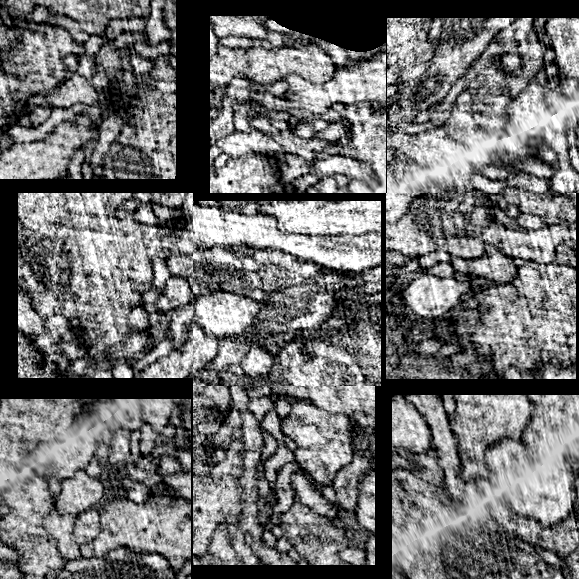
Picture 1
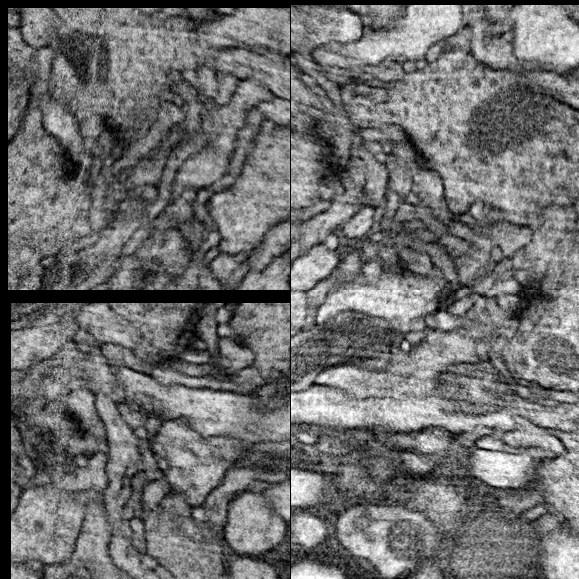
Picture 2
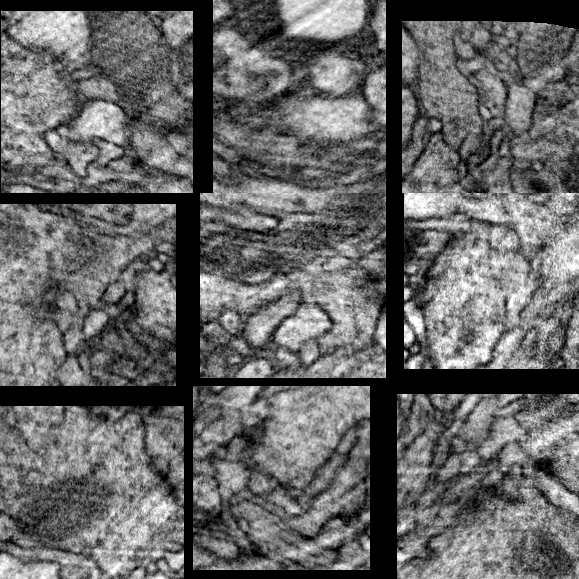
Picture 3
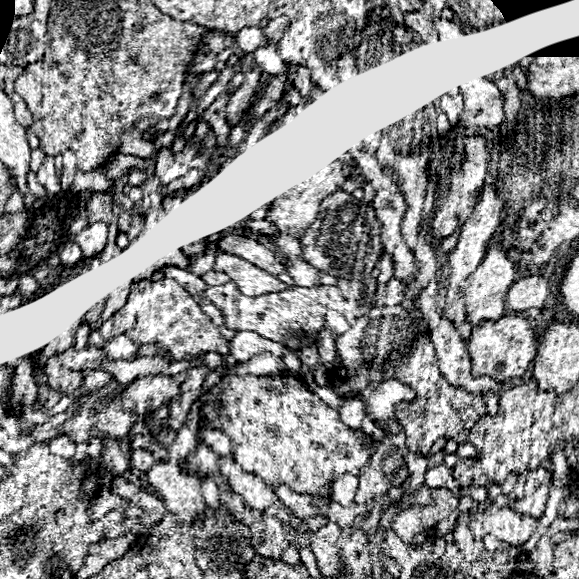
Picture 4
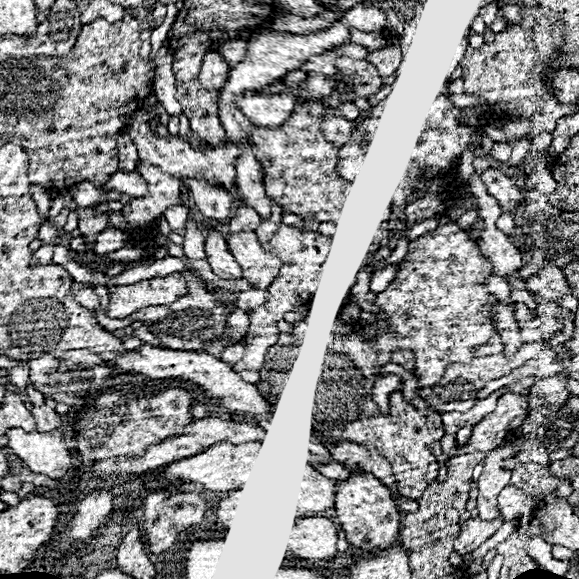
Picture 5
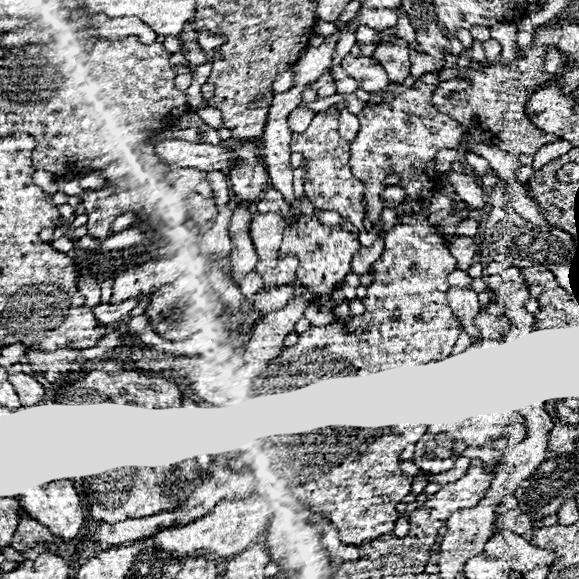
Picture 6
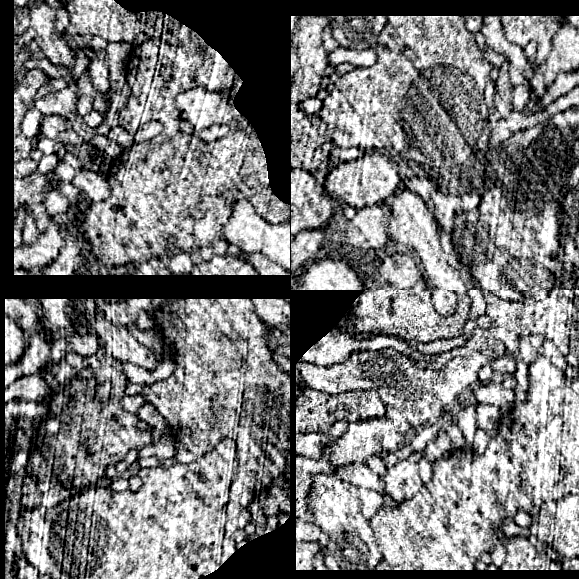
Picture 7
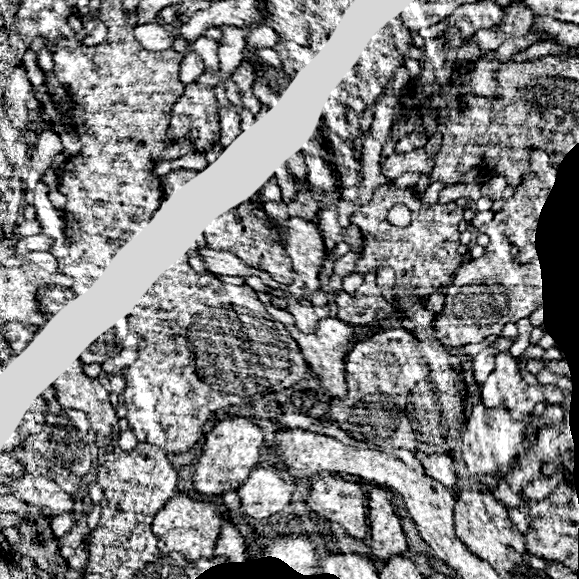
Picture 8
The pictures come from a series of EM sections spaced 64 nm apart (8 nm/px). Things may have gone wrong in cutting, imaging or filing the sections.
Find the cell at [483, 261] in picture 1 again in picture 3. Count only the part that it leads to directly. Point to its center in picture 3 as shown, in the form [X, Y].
[78, 153]

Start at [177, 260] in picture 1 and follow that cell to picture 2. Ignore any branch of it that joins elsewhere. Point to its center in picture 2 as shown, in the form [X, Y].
[283, 79]

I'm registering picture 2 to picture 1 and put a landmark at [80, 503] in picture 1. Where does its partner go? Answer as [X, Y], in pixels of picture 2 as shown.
[310, 280]

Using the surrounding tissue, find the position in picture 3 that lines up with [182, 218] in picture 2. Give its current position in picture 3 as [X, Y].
[429, 417]

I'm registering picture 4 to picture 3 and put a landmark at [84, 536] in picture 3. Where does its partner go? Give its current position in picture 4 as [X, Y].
[62, 46]

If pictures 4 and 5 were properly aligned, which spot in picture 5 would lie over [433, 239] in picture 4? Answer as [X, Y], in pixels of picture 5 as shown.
[186, 401]

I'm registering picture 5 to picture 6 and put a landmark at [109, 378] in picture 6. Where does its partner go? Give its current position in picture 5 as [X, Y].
[121, 388]

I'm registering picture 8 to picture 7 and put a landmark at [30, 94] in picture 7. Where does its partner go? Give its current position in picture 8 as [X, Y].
[122, 23]

